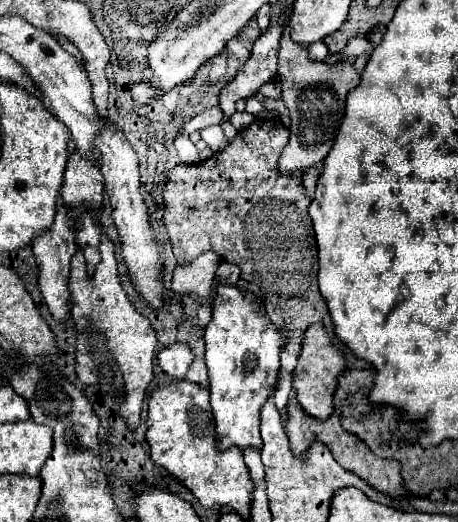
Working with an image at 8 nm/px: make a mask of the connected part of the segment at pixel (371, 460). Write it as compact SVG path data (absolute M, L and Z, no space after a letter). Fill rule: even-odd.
M292 397L290 403L288 403L288 421L284 421L284 425L286 425L286 435L288 435L288 439L290 439L290 447L292 447L292 451L296 453L296 457L306 457L306 451L310 449L310 445L312 445L314 441L324 443L324 445L332 451L332 457L334 457L344 469L348 469L348 471L352 471L354 475L362 477L362 479L364 479L370 487L374 487L376 491L380 491L380 493L384 493L384 495L388 495L388 497L392 497L392 499L396 499L396 501L402 501L402 499L408 495L408 491L404 489L404 481L402 481L402 477L400 477L400 463L396 463L396 461L386 461L386 459L382 459L382 457L376 457L376 455L366 447L366 443L362 443L362 439L358 439L356 435L352 435L352 433L348 433L348 431L342 433L342 425L340 425L340 415L338 415L338 413L332 413L326 421L318 421L318 419L306 415L304 409L298 407L296 399Z

